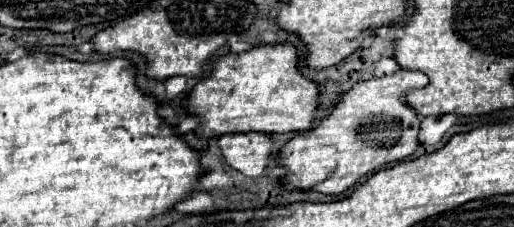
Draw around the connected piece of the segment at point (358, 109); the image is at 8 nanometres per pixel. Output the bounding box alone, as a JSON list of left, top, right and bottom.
[279,68,429,196]

